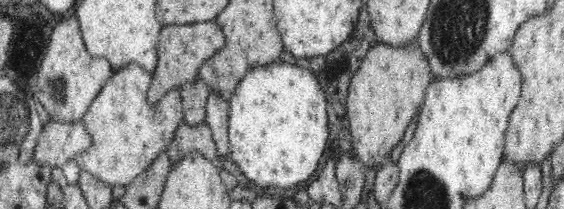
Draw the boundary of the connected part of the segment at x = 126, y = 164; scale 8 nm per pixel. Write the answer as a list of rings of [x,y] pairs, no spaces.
[[[128,64],[122,70],[118,70],[113,77],[102,87],[98,96],[92,100],[92,104],[83,116],[86,130],[91,140],[91,147],[84,152],[80,152],[75,160],[77,165],[84,172],[89,172],[100,182],[110,186],[127,187],[138,174],[143,174],[148,166],[152,165],[162,155],[164,150],[168,150],[170,142],[176,136],[178,124],[183,122],[183,106],[181,101],[180,88],[168,90],[164,97],[156,103],[150,104],[147,100],[147,90],[150,88],[151,74],[146,72],[139,64]]]

